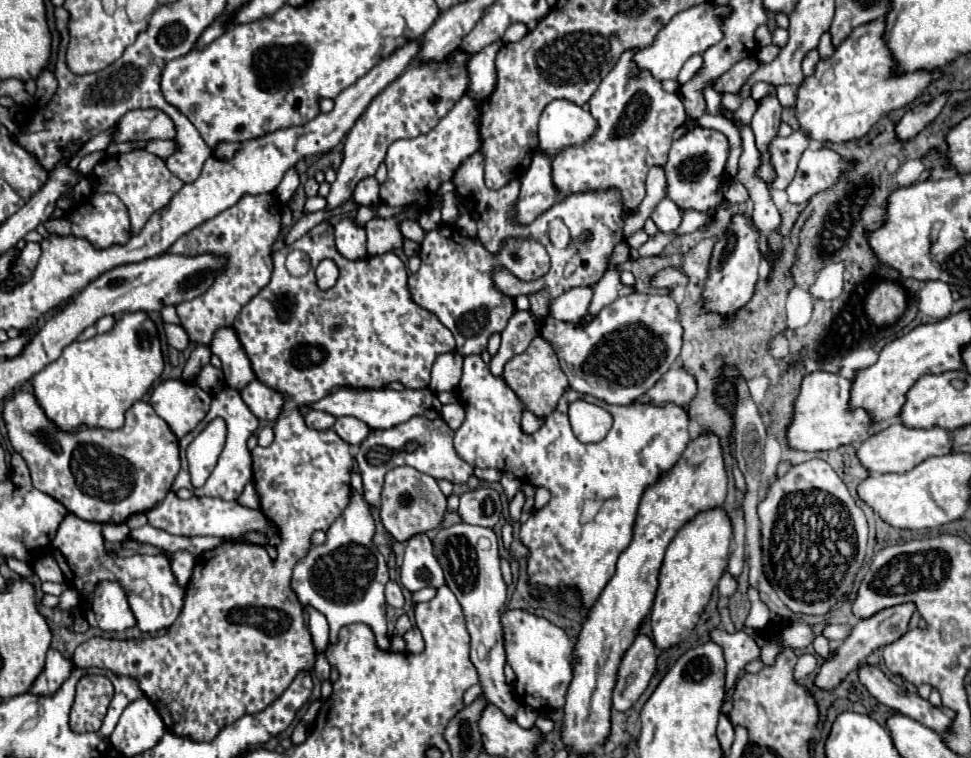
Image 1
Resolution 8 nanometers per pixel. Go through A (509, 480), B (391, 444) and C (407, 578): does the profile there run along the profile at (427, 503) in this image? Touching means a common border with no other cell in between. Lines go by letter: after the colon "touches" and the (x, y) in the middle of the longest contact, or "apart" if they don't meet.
A: apart
B: touches (399, 466)
C: touches (416, 535)

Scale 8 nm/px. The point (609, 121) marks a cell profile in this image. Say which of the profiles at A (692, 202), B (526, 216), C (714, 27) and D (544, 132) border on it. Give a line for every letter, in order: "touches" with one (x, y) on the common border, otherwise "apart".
A: touches (668, 153)
B: touches (552, 177)
C: touches (644, 67)
D: touches (587, 140)

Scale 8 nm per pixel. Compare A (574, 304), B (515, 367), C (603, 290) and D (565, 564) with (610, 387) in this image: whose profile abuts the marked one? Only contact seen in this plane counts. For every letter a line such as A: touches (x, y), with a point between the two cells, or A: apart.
A: touches (564, 319)
B: touches (557, 357)
C: touches (607, 305)
D: touches (601, 399)

